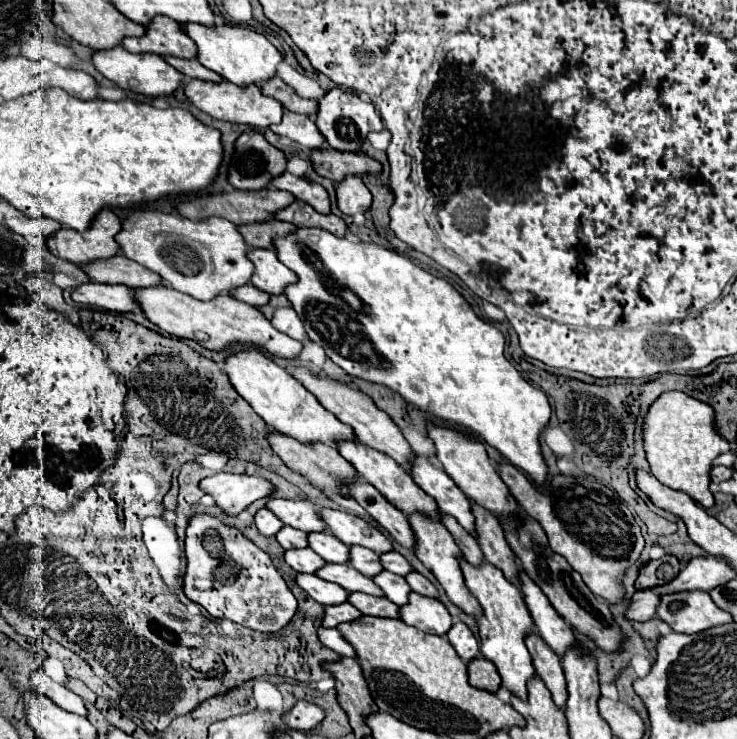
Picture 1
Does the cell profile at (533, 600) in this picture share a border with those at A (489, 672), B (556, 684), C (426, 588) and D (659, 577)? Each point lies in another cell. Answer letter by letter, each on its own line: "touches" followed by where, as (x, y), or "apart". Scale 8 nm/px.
A: apart
B: touches (547, 643)
C: apart
D: apart

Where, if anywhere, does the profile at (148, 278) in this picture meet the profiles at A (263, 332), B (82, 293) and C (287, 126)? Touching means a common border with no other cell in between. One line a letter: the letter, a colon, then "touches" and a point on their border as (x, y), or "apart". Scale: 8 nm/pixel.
A: touches (147, 286)
B: touches (112, 283)
C: apart

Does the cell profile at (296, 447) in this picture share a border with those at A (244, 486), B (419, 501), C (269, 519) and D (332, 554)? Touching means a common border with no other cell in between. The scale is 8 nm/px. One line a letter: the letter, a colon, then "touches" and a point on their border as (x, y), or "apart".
A: apart
B: touches (346, 460)
C: apart
D: apart

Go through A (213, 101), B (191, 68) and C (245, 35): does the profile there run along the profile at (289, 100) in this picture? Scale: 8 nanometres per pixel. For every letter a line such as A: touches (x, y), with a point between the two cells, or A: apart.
A: touches (271, 97)
B: apart
C: touches (267, 79)

